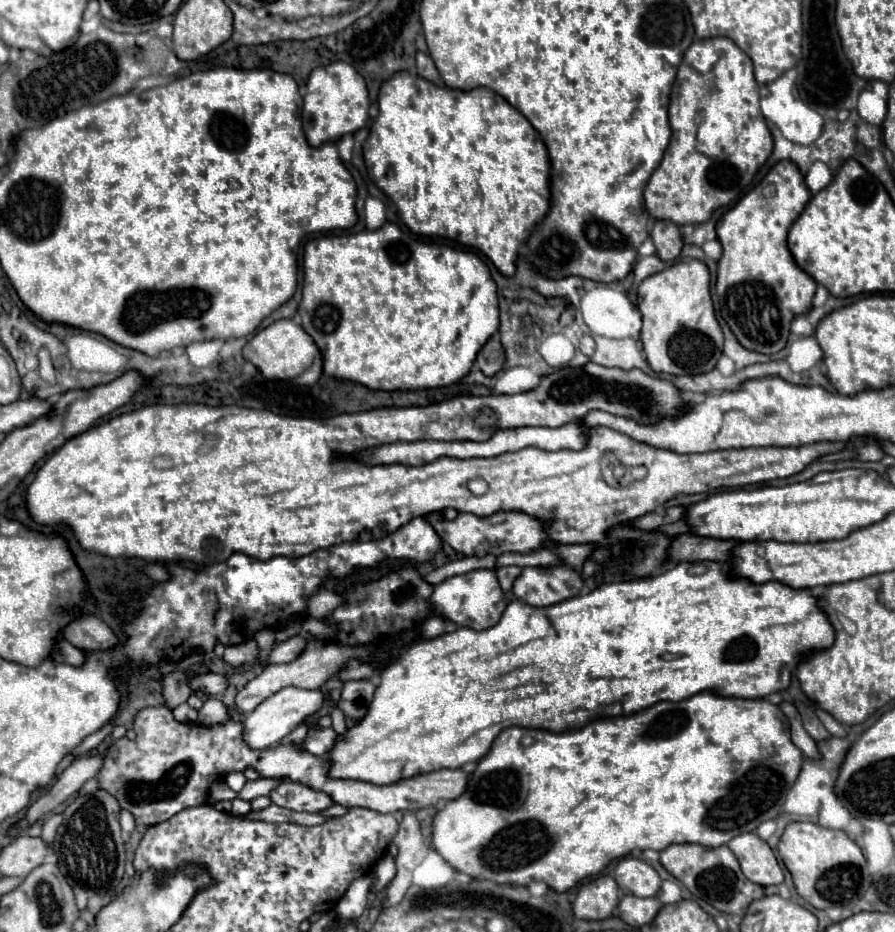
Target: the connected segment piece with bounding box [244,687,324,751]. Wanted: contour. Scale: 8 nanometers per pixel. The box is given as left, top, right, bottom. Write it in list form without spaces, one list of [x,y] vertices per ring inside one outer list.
[[[284,687],[284,689],[280,689],[278,693],[274,693],[268,699],[264,699],[244,719],[244,743],[248,743],[248,747],[252,747],[256,751],[280,743],[296,725],[300,725],[306,717],[310,717],[312,713],[316,713],[322,703],[324,703],[324,693],[320,693],[318,689],[314,689],[314,691],[296,689],[296,687]]]

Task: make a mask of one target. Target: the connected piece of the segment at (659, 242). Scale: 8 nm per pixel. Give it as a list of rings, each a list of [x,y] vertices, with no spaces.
[[[656,221],[650,233],[654,245],[656,245],[656,253],[660,259],[664,261],[674,261],[680,251],[682,251],[682,235],[680,235],[680,227],[672,221]]]

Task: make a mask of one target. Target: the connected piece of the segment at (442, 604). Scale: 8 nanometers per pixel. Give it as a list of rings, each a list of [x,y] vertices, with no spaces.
[[[478,569],[464,575],[448,577],[442,583],[438,583],[432,593],[432,605],[438,615],[454,621],[456,625],[472,627],[472,629],[484,629],[484,627],[492,627],[492,623],[498,623],[502,615],[502,607],[506,603],[508,601],[500,591],[500,583],[492,569]]]

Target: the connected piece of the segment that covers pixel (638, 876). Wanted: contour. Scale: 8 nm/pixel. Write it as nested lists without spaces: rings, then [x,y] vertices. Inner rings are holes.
[[[636,857],[620,859],[614,879],[624,895],[636,897],[654,897],[660,889],[660,875],[646,861]]]

